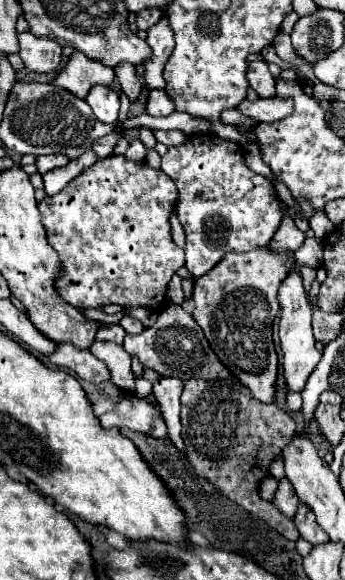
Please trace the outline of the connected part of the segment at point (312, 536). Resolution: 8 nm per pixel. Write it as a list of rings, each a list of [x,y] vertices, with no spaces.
[[[303,503],[299,505],[299,511],[297,511],[293,523],[297,525],[301,537],[303,537],[305,541],[309,541],[311,545],[319,545],[319,543],[329,541],[327,533],[323,533],[323,529],[319,529],[319,527],[315,525],[315,519],[311,517],[311,509],[307,509]]]

